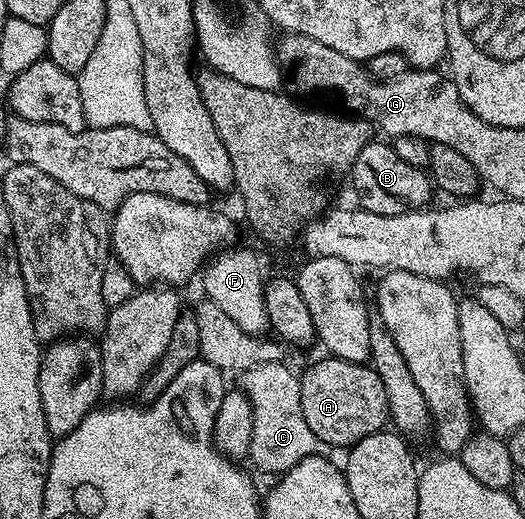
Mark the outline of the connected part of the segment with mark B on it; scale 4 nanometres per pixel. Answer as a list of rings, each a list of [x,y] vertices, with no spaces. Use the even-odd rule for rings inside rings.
[[[372,142],[366,144],[361,150],[361,154],[357,154],[357,158],[351,163],[349,169],[351,175],[351,184],[355,187],[355,192],[359,195],[357,200],[358,207],[372,212],[373,214],[405,214],[406,212],[418,212],[426,209],[432,203],[431,192],[433,193],[433,180],[424,169],[409,166],[409,162],[405,162],[398,156],[394,147],[390,143],[378,144]]]

